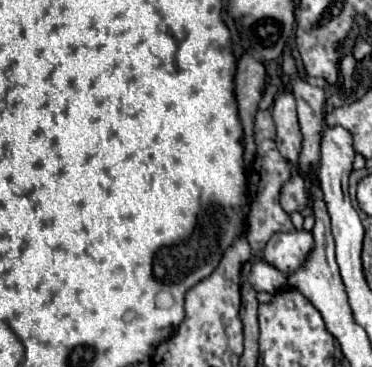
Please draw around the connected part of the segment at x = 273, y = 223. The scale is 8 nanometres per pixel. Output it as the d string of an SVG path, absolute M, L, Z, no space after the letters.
M259 110L253 126L253 136L257 144L257 158L253 164L253 174L249 178L249 194L251 194L251 210L247 216L247 240L253 252L261 252L263 246L269 242L269 238L275 232L293 232L295 226L291 222L291 216L281 208L279 196L285 182L291 180L291 164L279 154L275 144L275 124L269 110Z

